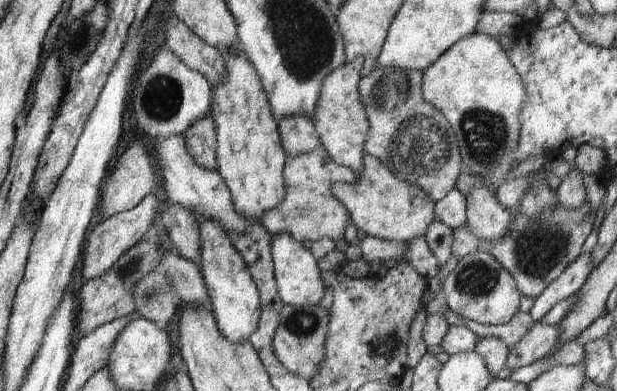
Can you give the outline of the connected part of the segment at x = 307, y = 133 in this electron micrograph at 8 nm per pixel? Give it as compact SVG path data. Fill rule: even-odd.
M290 115L276 120L283 149L287 154L304 154L322 145L312 118Z

